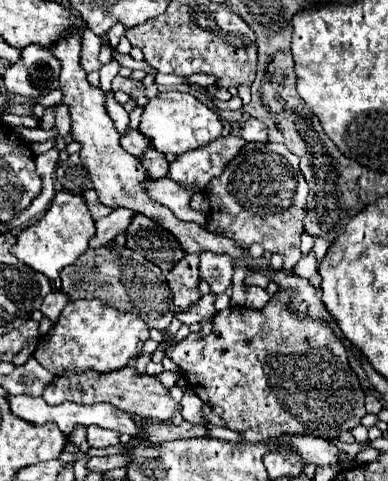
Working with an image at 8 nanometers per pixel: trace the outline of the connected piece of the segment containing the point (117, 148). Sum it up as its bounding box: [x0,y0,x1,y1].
[50,32,268,270]

